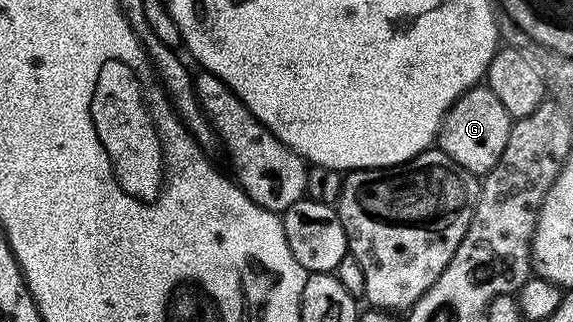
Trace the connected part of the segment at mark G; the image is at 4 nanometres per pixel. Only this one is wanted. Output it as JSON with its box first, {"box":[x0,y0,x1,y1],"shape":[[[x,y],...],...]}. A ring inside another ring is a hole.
{"box":[438,84,513,175],"shape":[[[478,84],[473,89],[467,89],[448,109],[438,134],[439,148],[450,155],[458,167],[483,175],[502,159],[502,147],[506,147],[506,139],[510,139],[513,120],[506,107],[502,107],[498,95],[494,95],[487,84]]]}

